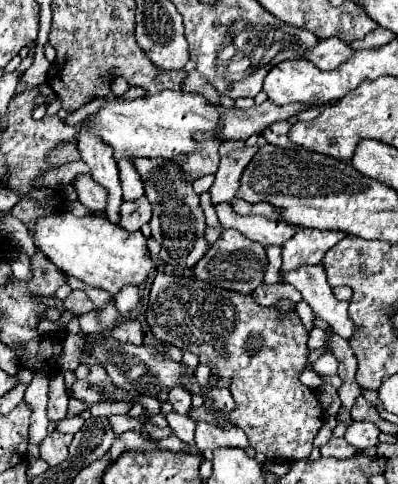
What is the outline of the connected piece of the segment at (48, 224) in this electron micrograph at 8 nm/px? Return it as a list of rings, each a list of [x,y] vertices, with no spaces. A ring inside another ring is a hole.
[[[55,212],[37,220],[31,230],[33,242],[47,260],[51,260],[67,276],[75,276],[81,282],[117,294],[123,286],[147,280],[153,262],[147,250],[147,238],[141,232],[127,232],[121,226],[111,224],[103,216],[85,216],[77,218],[69,212]]]

